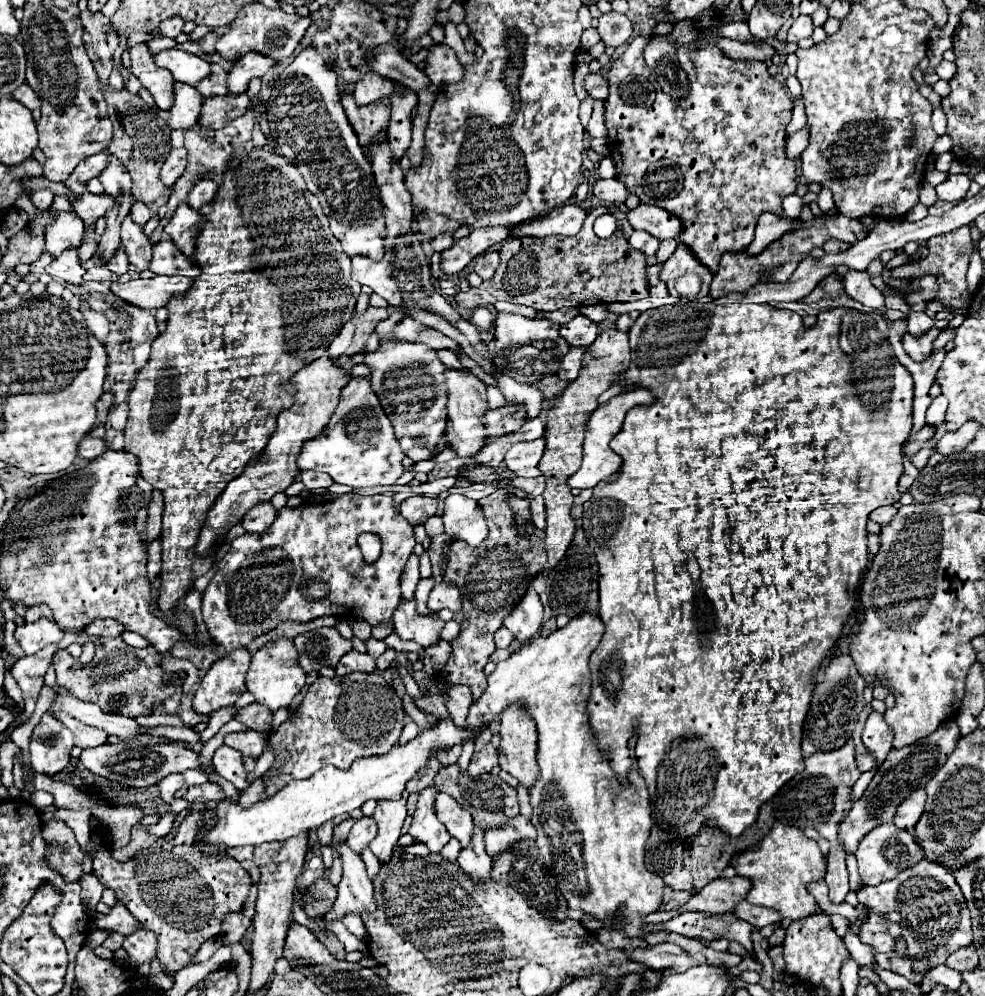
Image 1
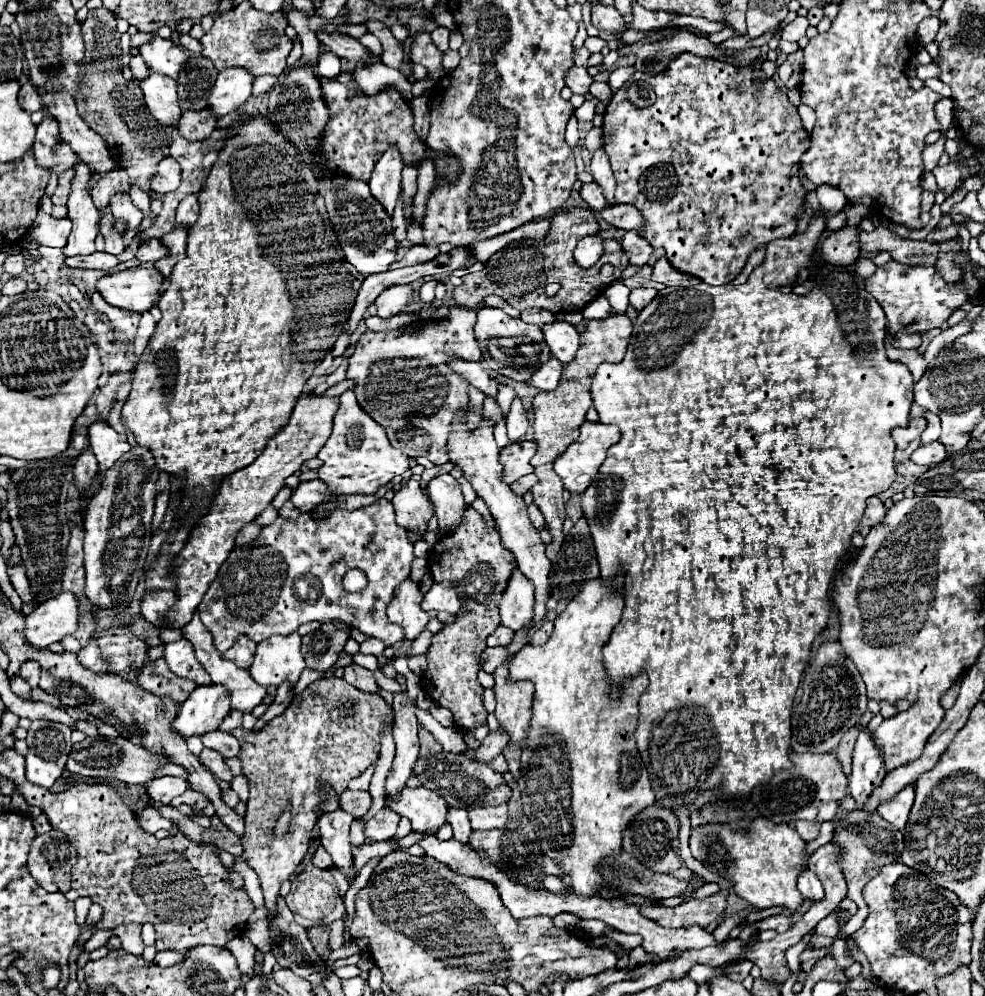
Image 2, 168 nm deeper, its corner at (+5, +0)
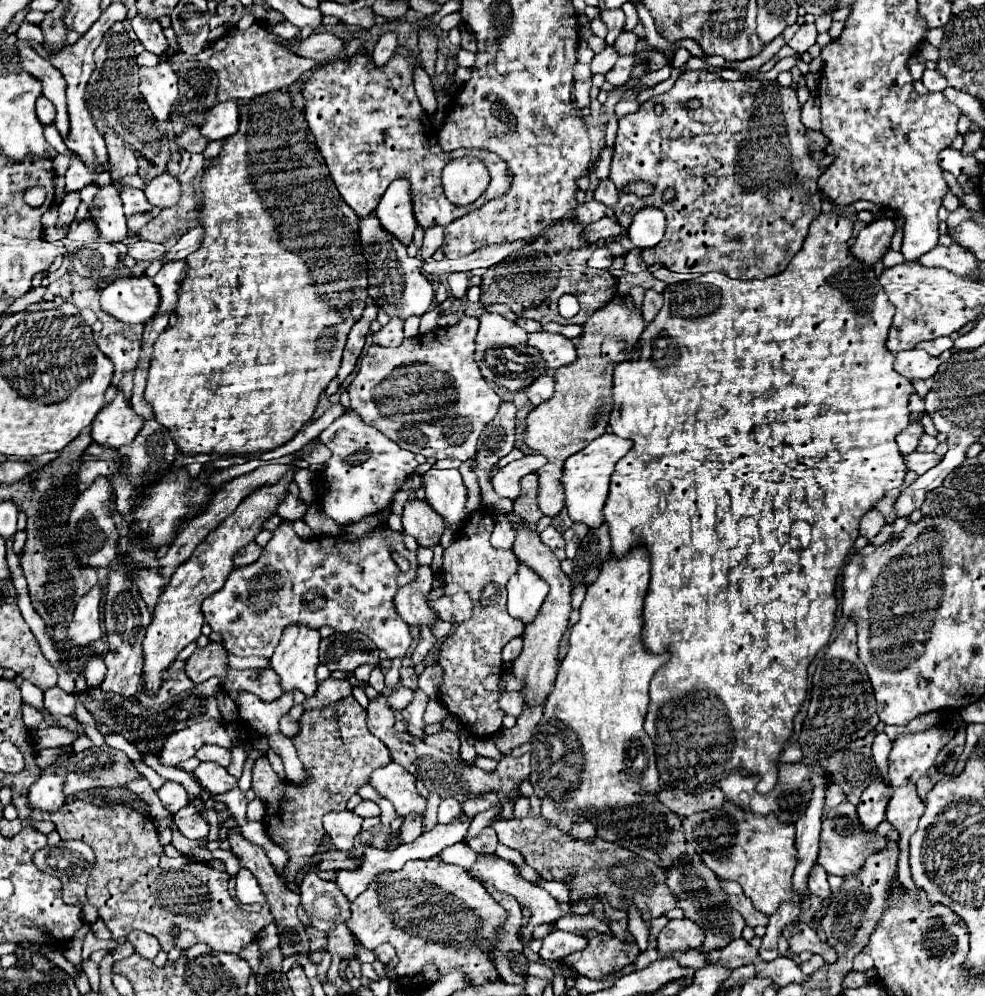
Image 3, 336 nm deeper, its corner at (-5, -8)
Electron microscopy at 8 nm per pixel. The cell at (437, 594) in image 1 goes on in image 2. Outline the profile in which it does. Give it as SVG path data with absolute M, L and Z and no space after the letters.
M433 583L433 587L423 597L421 609L423 611L447 611L447 613L457 615L461 609L461 601L451 583Z

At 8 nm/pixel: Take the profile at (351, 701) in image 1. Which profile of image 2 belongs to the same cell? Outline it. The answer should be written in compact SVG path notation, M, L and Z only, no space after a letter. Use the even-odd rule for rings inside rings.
M315 681L281 715L265 723L263 731L247 731L243 727L231 731L241 743L241 775L249 781L245 835L241 839L243 859L259 875L269 911L277 905L281 883L295 873L309 849L311 831L317 823L315 809L323 801L319 783L323 781L337 793L343 793L351 779L375 763L379 757L381 725L389 713L393 709L383 697L359 693L347 681ZM287 807L291 807L289 831L283 837L271 837L275 821Z

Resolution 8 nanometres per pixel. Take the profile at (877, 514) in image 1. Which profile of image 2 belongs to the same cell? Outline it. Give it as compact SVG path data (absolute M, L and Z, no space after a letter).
M879 497L867 499L867 507L865 507L865 515L863 515L863 519L861 519L861 525L863 525L863 527L873 527L873 525L877 525L879 521L883 521L883 517L885 517L885 507L883 507L883 503L879 501Z

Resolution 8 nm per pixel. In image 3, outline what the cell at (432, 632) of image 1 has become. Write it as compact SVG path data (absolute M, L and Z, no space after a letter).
M419 567L417 577L397 591L395 609L407 625L433 625L439 617L429 605L433 573L429 567Z

